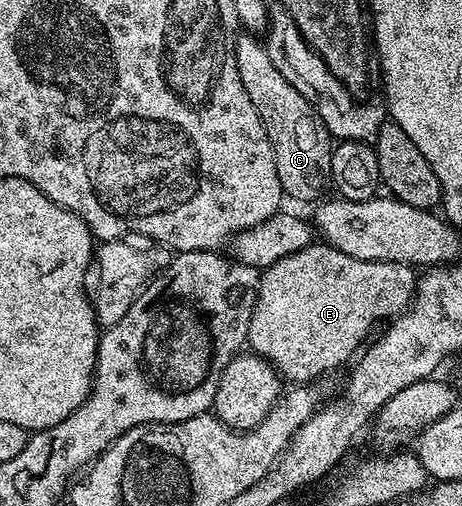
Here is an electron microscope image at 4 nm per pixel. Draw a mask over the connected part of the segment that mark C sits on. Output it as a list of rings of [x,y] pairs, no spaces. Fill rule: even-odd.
[[[240,34],[235,41],[235,56],[241,85],[245,85],[245,93],[249,93],[249,101],[253,101],[253,109],[257,109],[265,125],[265,133],[273,145],[273,161],[277,165],[277,177],[284,196],[288,200],[318,200],[318,195],[329,187],[333,148],[333,136],[323,118],[304,95],[297,93],[297,89],[281,77],[281,69],[269,61],[266,46],[256,36]]]

